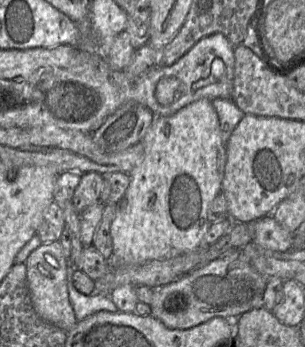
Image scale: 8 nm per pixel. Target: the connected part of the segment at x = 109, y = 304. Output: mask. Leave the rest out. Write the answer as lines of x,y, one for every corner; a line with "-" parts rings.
69,275
68,278
66,278
66,284
69,301
77,321
82,321
99,311
108,311
111,313
118,311
109,296
97,293
84,295
77,291
73,286
73,275

